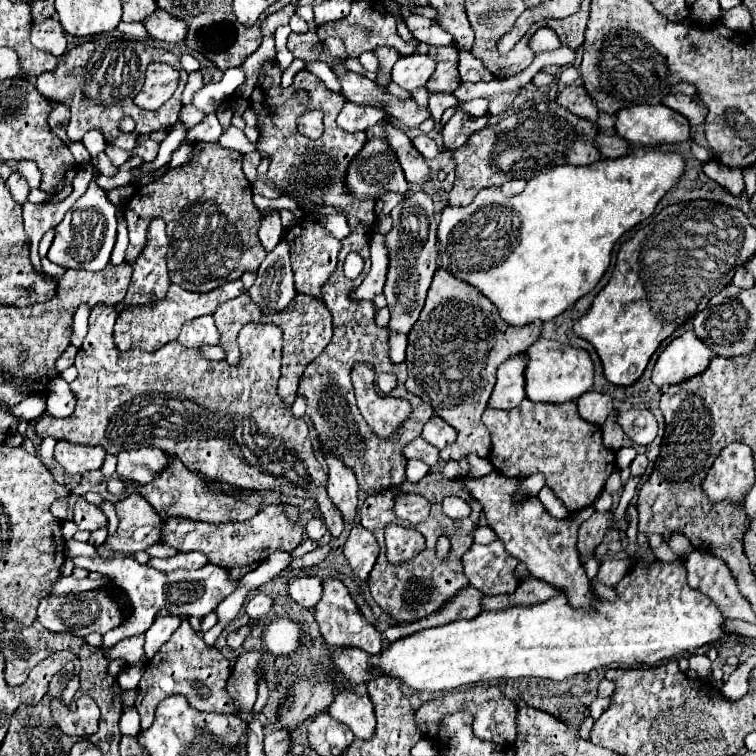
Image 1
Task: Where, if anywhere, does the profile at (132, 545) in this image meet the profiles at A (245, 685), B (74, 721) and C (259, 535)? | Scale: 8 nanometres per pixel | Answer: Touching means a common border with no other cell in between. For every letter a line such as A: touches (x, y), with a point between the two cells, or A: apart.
A: apart
B: apart
C: touches (159, 530)

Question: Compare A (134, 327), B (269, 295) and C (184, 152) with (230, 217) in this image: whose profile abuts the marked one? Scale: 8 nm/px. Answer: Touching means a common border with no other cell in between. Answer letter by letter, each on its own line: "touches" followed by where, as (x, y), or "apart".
A: touches (203, 290)
B: touches (261, 262)
C: touches (184, 163)

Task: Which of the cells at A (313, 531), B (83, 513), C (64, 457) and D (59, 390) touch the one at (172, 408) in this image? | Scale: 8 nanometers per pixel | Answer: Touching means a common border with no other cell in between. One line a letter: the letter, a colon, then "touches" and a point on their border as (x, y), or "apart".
A: touches (322, 521)
B: apart
C: touches (83, 445)
D: touches (74, 405)

